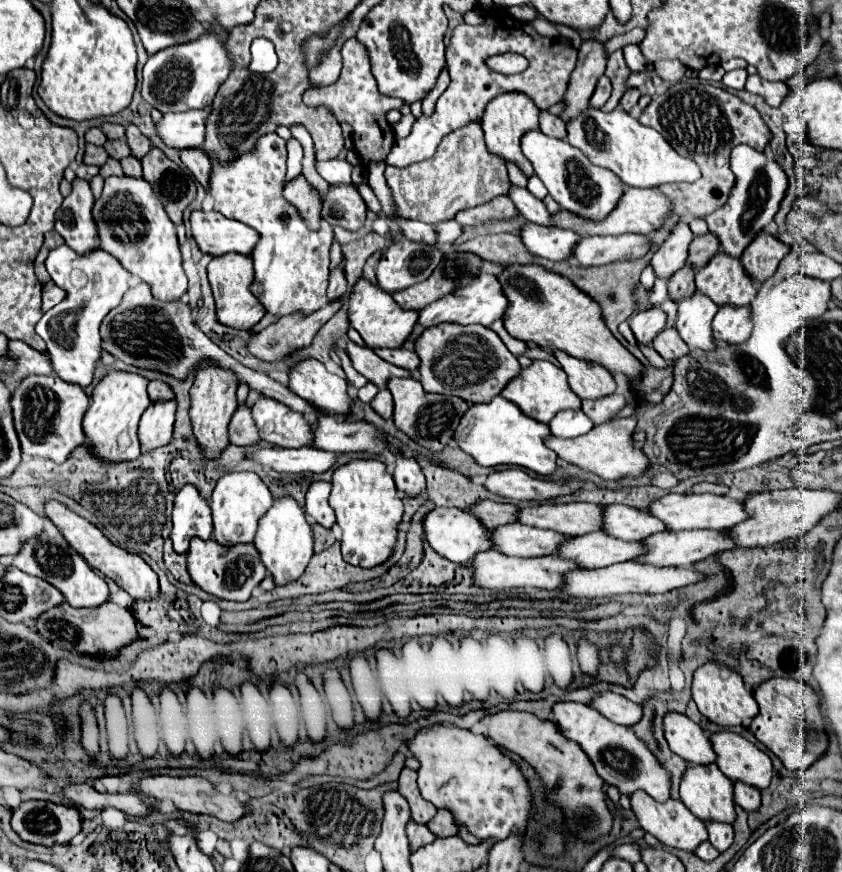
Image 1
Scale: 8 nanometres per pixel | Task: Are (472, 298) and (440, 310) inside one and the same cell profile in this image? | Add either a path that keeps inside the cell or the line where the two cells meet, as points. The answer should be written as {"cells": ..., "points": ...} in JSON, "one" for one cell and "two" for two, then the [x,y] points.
{"cells":"one","points":[[457,309]]}

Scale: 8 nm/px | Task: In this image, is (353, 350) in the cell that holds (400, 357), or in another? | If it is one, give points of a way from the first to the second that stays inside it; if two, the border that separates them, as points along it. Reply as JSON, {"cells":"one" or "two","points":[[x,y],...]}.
{"cells":"two","points":[[375,349],[376,354],[386,360],[386,362],[400,366],[400,368],[406,368],[406,370],[410,370],[415,375]]}

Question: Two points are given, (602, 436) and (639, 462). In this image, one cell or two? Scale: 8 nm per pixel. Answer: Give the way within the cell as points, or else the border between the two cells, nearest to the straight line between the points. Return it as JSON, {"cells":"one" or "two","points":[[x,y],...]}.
{"cells":"one","points":[[622,448]]}

